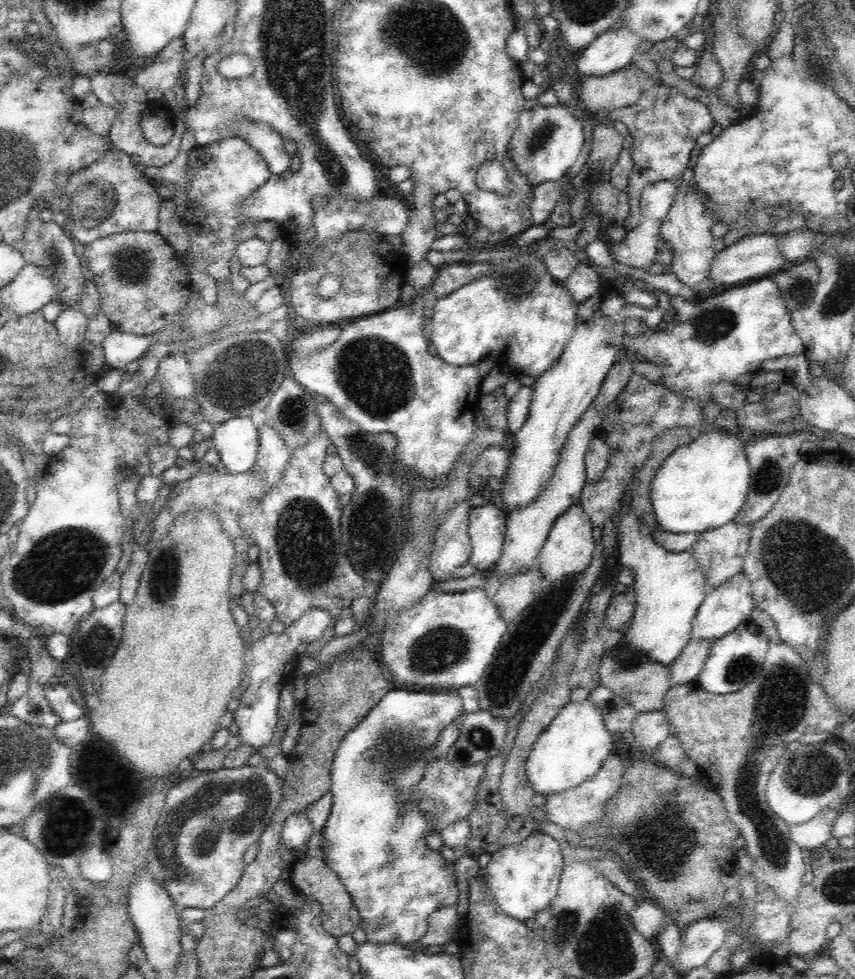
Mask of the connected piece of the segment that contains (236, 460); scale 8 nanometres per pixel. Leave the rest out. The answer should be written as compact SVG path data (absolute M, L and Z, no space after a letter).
M236 416L215 425L211 442L228 472L240 474L256 467L258 427L250 417Z

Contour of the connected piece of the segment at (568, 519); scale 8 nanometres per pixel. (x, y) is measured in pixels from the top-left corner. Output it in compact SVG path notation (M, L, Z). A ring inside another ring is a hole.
M580 503L570 506L555 520L536 560L537 566L540 567L540 573L545 578L546 586L561 578L571 578L589 567L597 546L596 540L592 537L593 527L589 516L583 511Z

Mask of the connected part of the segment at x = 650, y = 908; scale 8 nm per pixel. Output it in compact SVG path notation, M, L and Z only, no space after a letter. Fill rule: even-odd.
M652 900L636 904L631 912L632 916L630 916L630 920L632 921L632 925L648 941L652 940L652 938L656 939L670 919L667 911Z

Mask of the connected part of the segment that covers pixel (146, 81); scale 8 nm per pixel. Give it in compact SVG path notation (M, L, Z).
M178 36L166 44L154 58L150 66L146 66L135 78L137 86L141 86L146 93L152 88L164 93L172 89L180 77L185 47L184 37Z

